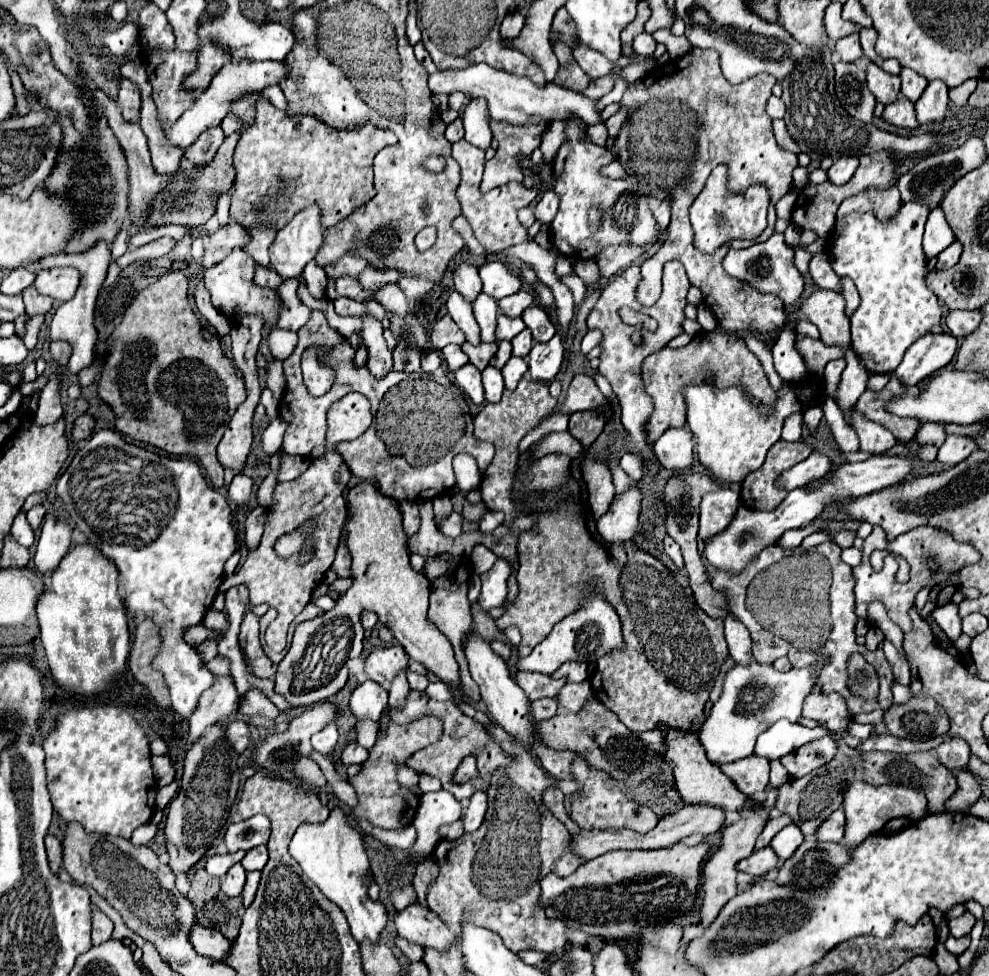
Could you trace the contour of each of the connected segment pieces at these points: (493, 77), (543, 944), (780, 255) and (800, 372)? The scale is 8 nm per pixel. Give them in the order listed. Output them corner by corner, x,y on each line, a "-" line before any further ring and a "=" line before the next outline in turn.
472,64
460,70
438,70
430,74
428,88
432,94
452,94
452,92
464,92
472,98
482,96
490,104
490,116
494,120
510,122
514,126
524,124
550,124
554,120
564,120
570,116
580,116
586,124
600,124
602,110
598,110
598,102
592,98
586,98
584,94
578,94
574,90
566,90
554,82
546,82
544,86
534,84
530,78
516,76
504,70
496,70
488,64
=
500,726
490,728
494,738
502,744
506,754
514,758
512,766
502,768
502,772
494,772
490,788
488,788
488,814
482,822
482,826
476,832
460,836
456,842
452,842
450,850
446,854
436,852
436,862
440,864
440,876
428,890
428,908
438,914
438,918
448,926
462,926
462,924
474,924
488,928
496,932
502,942
512,952
522,950
540,950
540,952
556,952
566,950
568,938
566,930
568,926
556,918
548,918
544,914
544,908
540,906
540,880
546,874
558,874
558,876
570,876
578,866
582,866
586,860
572,852
570,846
570,832
566,826
544,806
542,794
546,788
556,786
566,796
576,794
580,790
578,782
572,780
558,780
552,774
546,774
546,770
536,762
536,758
528,752
528,748
512,738
508,732
504,732
=
778,232
772,234
766,242
758,242
756,246
750,246
750,248
744,248
744,250
730,248
728,254
722,260
722,266
724,266
724,272
728,276
740,278
742,282
754,286
762,294
778,296
788,312
794,310
794,306
798,304
800,294
804,290
802,274
794,266
794,250
784,242
784,236
778,234
=
796,312
792,316
792,322
786,326
786,330
780,332
780,336
772,348
772,354
774,354
774,368
776,368
778,376
784,382
800,384
808,378
808,374
806,374
806,366
800,360
800,354
796,350
796,338
792,332
794,324
796,324

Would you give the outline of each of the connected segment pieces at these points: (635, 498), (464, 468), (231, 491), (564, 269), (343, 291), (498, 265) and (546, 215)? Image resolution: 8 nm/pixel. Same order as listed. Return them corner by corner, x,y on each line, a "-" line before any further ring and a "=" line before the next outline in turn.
638,486
628,488
624,494
616,496
608,508
608,514
596,520
596,530
606,542
632,540
638,534
638,516
640,516
642,492
=
456,454
453,458
453,468
456,470
456,483
460,490
469,493
479,488
482,474
470,454
=
236,474
230,488
228,488
228,496
236,506
248,508
250,500
254,496
254,480
246,474
=
560,256
558,264
556,264
556,278
564,278
564,276
572,276
572,274
574,274
574,268
572,268
570,260
566,256
=
338,278
336,292
338,292
338,296
346,296
346,298
362,302
362,288
356,282
356,278
=
490,260
484,266
478,268
482,284
484,284
484,292
496,300
516,294
520,288
520,278
514,276
502,260
=
546,190
538,208
536,208
536,218
542,224
550,224
552,218
556,216
556,212
558,212
558,196
554,194
554,190

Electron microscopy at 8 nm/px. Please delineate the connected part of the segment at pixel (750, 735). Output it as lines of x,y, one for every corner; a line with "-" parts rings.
756,660
748,668
736,666
724,678
724,692
712,706
708,720
700,730
700,740
706,748
708,760
716,766
730,764
752,754
758,734
768,730
780,718
796,722
800,718
802,702
814,686
814,676
822,664
810,668
792,668
788,672
776,672
772,666
764,666

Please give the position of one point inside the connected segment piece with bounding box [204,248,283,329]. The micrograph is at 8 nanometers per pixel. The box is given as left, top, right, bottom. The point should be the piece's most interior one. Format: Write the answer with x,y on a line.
233,292

